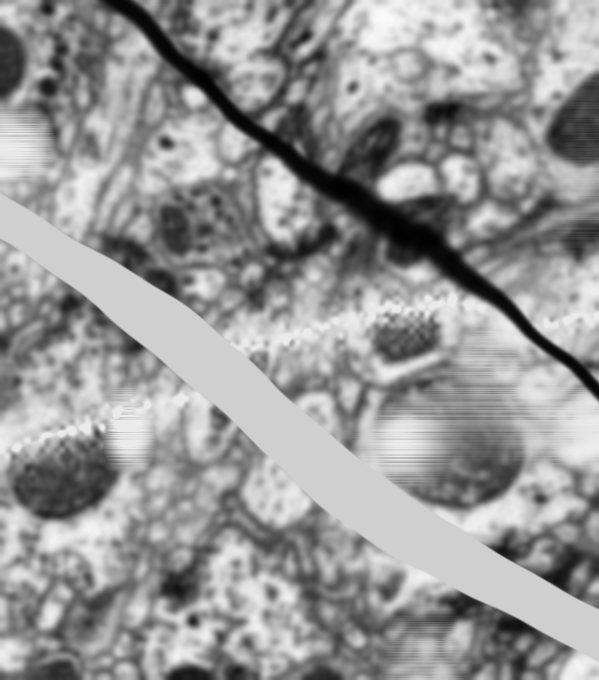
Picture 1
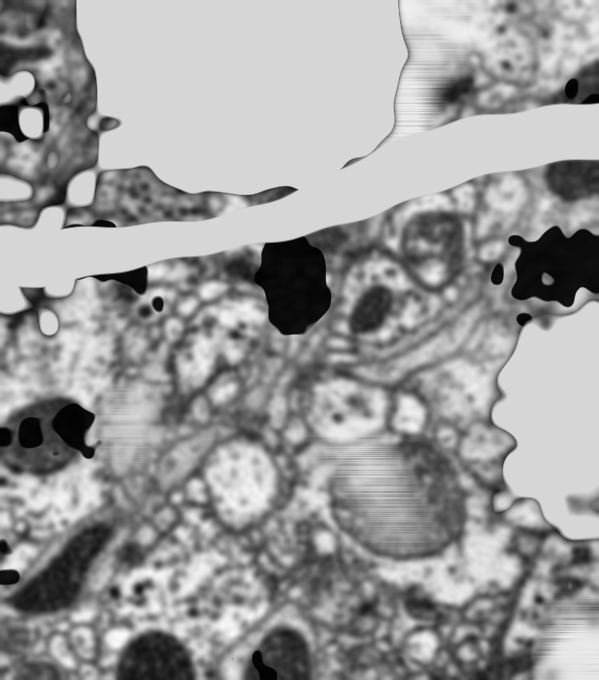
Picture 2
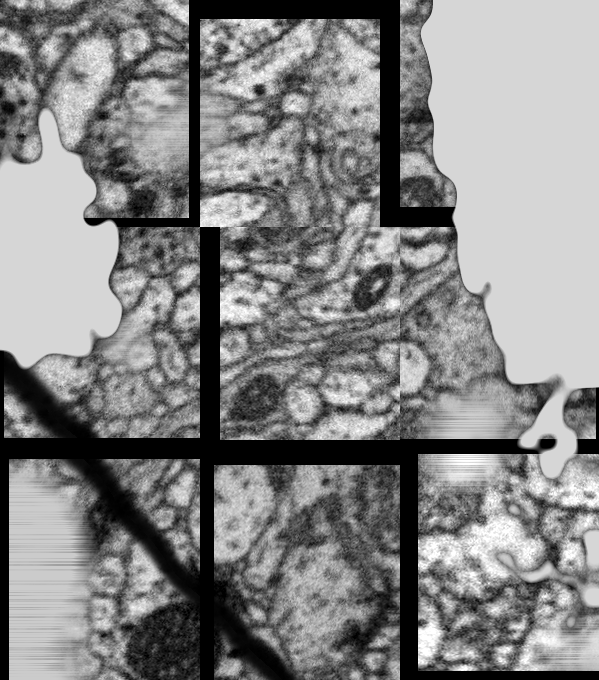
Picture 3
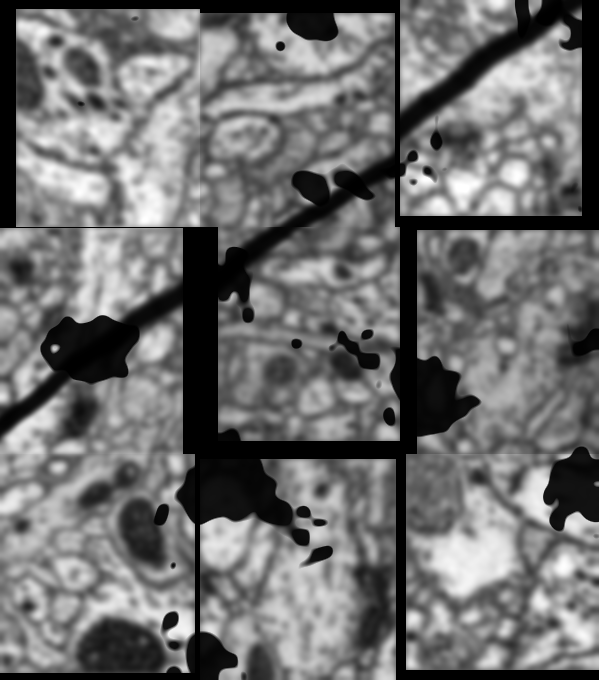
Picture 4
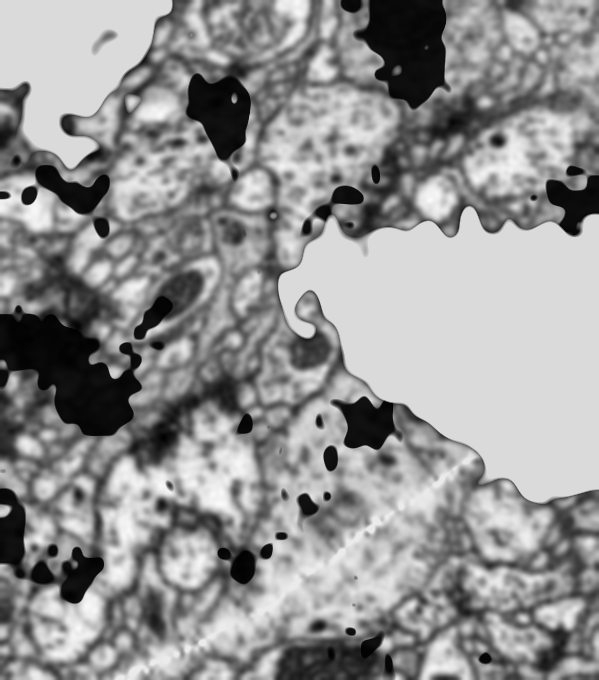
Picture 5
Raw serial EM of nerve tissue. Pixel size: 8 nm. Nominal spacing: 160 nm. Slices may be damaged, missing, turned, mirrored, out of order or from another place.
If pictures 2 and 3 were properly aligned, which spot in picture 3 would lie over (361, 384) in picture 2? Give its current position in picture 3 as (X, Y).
(381, 346)

